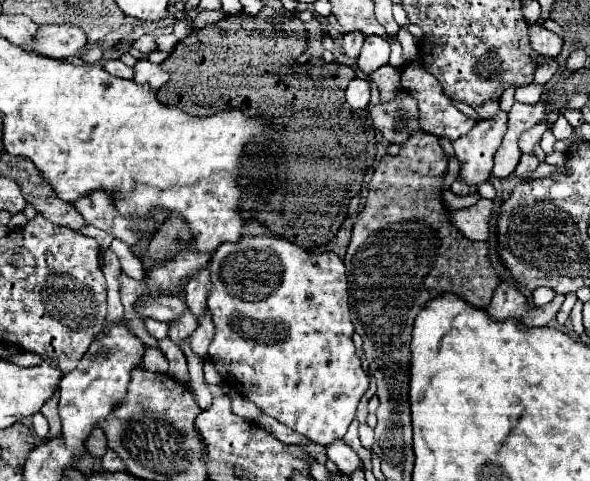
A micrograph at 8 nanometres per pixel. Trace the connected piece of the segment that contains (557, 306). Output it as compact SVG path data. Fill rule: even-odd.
M499 284L491 304L487 306L487 314L497 320L517 320L528 327L546 326L561 309L565 295L556 294L555 298L542 307L527 306L525 296L513 284Z

